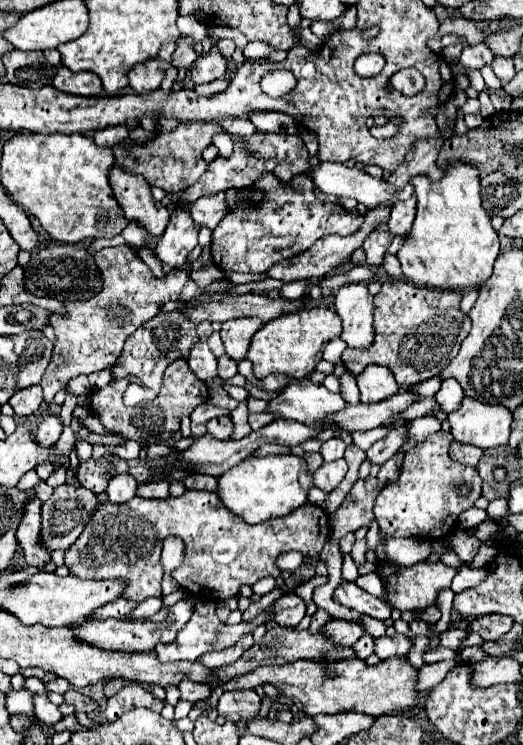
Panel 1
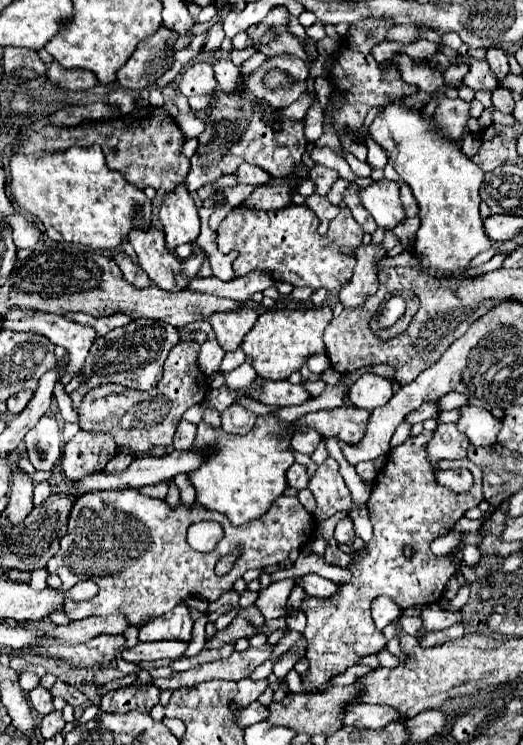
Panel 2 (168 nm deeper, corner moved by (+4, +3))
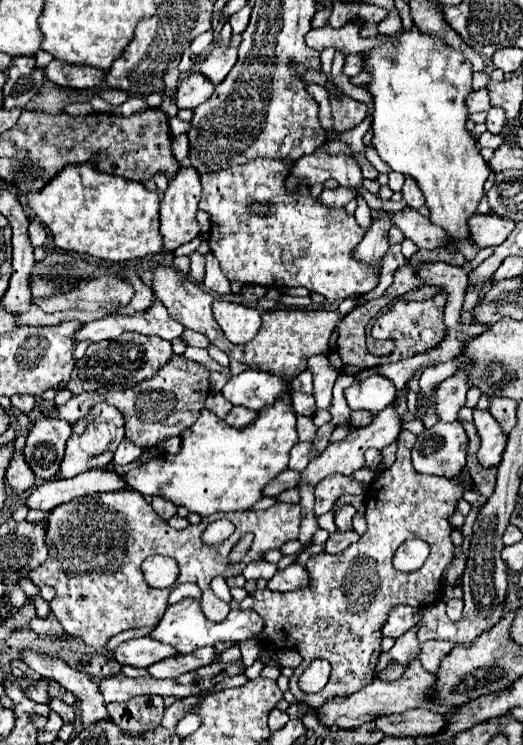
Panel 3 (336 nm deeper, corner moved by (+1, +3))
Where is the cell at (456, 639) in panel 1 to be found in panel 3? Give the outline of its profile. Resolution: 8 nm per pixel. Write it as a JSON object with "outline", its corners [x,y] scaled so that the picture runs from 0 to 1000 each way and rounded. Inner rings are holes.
{"outline":[[[818,859],[818,862],[811,862],[807,864],[807,870],[803,870],[803,878],[799,878],[799,883],[803,883],[803,889],[807,889],[807,894],[818,899],[818,902],[834,902],[834,897],[837,897],[837,891],[841,891],[841,886],[860,875],[868,870],[868,862],[841,862],[841,859]]]}

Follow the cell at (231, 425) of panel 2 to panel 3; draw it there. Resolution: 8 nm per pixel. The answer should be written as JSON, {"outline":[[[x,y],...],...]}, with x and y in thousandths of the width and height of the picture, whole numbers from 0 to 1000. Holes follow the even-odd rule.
{"outline":[[[447,545],[447,548],[436,553],[436,558],[432,558],[432,566],[436,566],[444,574],[455,574],[455,577],[463,577],[463,574],[478,572],[478,569],[482,569],[489,561],[493,561],[493,553],[482,553],[482,550],[474,550],[474,548]]]}

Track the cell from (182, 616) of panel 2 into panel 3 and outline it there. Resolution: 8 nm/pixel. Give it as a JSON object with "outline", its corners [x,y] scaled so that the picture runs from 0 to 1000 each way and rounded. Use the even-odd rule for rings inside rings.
{"outline":[[[356,803],[317,816],[310,832],[294,840],[287,854],[314,864],[329,864],[344,878],[363,878],[386,867],[409,867],[417,862],[463,862],[474,856],[493,856],[501,846],[505,846],[505,832],[486,819],[440,819],[432,832],[405,835],[386,824],[379,805]]]}

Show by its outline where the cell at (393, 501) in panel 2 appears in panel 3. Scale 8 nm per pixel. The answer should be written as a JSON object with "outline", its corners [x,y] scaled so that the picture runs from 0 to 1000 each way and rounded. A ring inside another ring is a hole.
{"outline":[[[780,577],[765,580],[757,620],[746,628],[734,628],[700,660],[700,717],[650,744],[600,744],[585,757],[585,765],[597,773],[593,789],[562,795],[520,795],[509,789],[486,795],[486,819],[505,827],[505,838],[512,838],[501,862],[574,875],[581,889],[554,910],[554,929],[566,940],[581,940],[597,950],[620,945],[627,934],[685,929],[711,913],[715,894],[730,875],[730,840],[750,813],[780,811],[807,816],[837,808],[845,800],[845,770],[868,752],[868,730],[860,725],[868,706],[860,703],[860,693],[872,687],[872,677],[887,660],[902,658],[902,642],[895,628],[872,642],[795,634],[784,615],[792,596],[795,583]],[[784,722],[818,728],[822,746],[803,765],[761,768],[750,760],[750,746],[757,736]],[[604,883],[631,886],[635,905],[620,926],[589,932],[574,926],[570,910]]]}

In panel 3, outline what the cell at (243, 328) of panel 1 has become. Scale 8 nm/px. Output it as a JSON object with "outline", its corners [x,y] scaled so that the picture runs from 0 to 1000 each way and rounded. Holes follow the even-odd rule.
{"outline":[[[413,403],[405,408],[405,417],[417,438],[444,462],[463,464],[478,459],[497,443],[501,430],[491,415],[436,403]]]}

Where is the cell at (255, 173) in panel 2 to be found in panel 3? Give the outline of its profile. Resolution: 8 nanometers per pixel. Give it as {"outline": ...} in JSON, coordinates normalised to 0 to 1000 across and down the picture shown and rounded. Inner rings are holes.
{"outline":[[[489,212],[467,223],[444,223],[424,231],[402,231],[386,236],[382,282],[394,282],[402,287],[402,336],[417,346],[424,365],[440,379],[459,379],[467,384],[581,384],[593,392],[620,395],[627,403],[685,400],[707,392],[723,381],[723,368],[669,344],[677,330],[688,328],[696,317],[692,306],[681,301],[677,290],[662,287],[658,282],[620,282],[604,266],[589,260],[585,250],[574,250],[574,258],[566,263],[547,263],[539,247],[554,223],[558,220],[543,215]]]}

